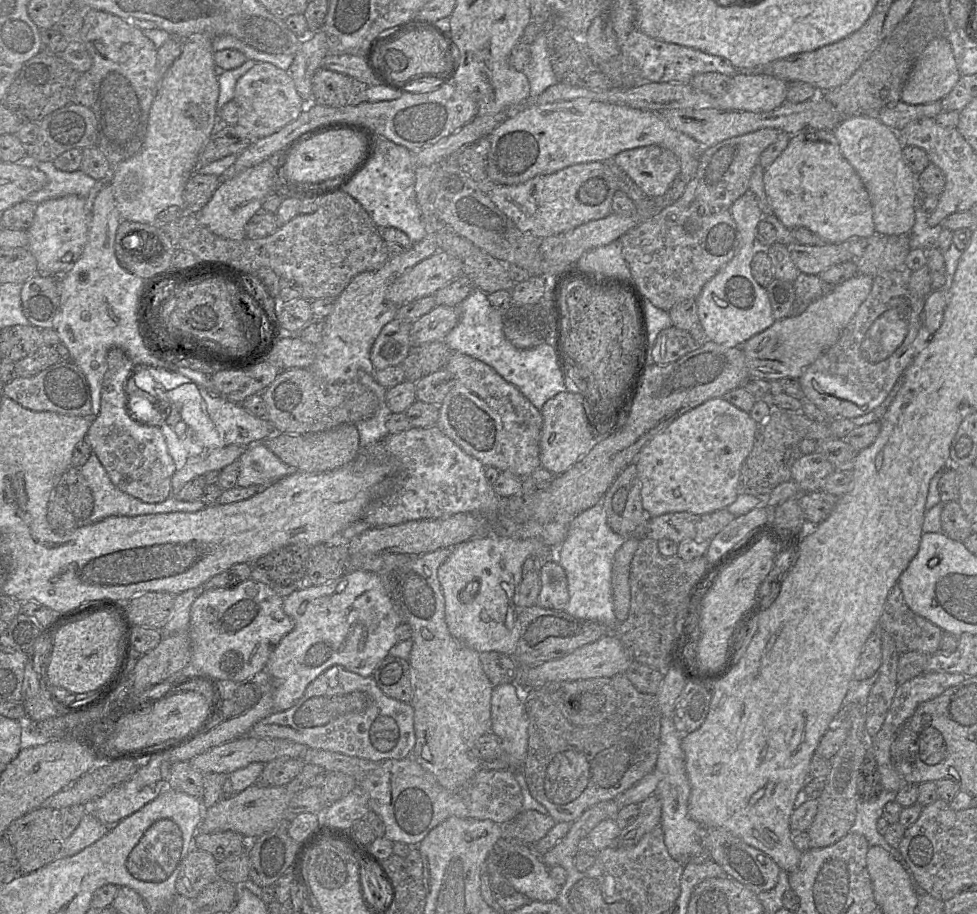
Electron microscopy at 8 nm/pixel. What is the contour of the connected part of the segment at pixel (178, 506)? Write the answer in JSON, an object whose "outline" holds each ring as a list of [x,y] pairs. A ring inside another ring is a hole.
{"outline":[[[92,451],[87,462],[79,468],[80,472],[90,488],[93,498],[94,498],[94,507],[91,515],[83,520],[76,519],[76,527],[83,527],[87,525],[94,524],[99,522],[109,516],[137,516],[145,514],[159,514],[159,513],[171,513],[171,512],[196,512],[204,509],[207,505],[201,500],[195,501],[183,501],[177,499],[175,496],[171,495],[163,502],[158,503],[146,503],[143,502],[116,487],[103,465],[99,461],[97,455]]]}

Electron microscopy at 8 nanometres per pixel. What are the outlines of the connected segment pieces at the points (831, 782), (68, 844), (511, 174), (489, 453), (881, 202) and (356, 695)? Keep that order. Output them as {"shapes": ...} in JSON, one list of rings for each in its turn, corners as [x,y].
{"shapes":[[[[851,703],[843,705],[835,716],[834,725],[847,729],[847,738],[838,752],[831,758],[830,772],[825,778],[825,787],[818,800],[818,810],[808,829],[810,848],[830,846],[849,833],[856,818],[858,774],[864,756],[869,749],[870,739],[866,731],[866,705]]],[[[87,811],[73,833],[63,841],[62,855],[72,856],[90,846],[108,831],[91,811]]],[[[586,98],[529,105],[499,124],[489,135],[491,148],[486,160],[488,178],[500,185],[524,183],[568,166],[613,159],[618,153],[639,147],[657,145],[672,151],[680,162],[680,176],[688,183],[695,177],[704,147],[690,136],[669,127],[659,113],[627,106],[598,102]]],[[[452,352],[444,368],[454,376],[454,384],[439,405],[436,426],[440,431],[485,467],[509,471],[519,477],[541,467],[541,410],[492,367],[477,359]]],[[[851,116],[833,130],[844,158],[861,178],[873,209],[875,231],[881,235],[909,235],[915,224],[918,197],[915,178],[903,158],[899,134],[875,118]]],[[[339,665],[322,672],[291,708],[271,712],[255,723],[246,735],[289,739],[309,748],[373,762],[410,757],[416,742],[412,705],[387,697],[372,676],[362,677]]]]}

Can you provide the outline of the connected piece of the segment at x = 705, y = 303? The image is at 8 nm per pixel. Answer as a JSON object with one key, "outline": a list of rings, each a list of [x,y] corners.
{"outline":[[[749,190],[730,207],[740,239],[734,257],[722,267],[702,288],[696,298],[698,316],[708,340],[724,346],[741,346],[751,337],[769,328],[776,320],[773,316],[766,288],[754,279],[751,262],[759,250],[756,231],[764,218],[756,197]]]}

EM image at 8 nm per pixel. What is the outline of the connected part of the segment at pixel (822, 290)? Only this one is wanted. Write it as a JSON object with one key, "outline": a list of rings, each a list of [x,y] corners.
{"outline":[[[800,272],[794,281],[796,298],[791,315],[798,316],[803,313],[813,301],[828,294],[834,286],[825,282],[819,275]]]}

